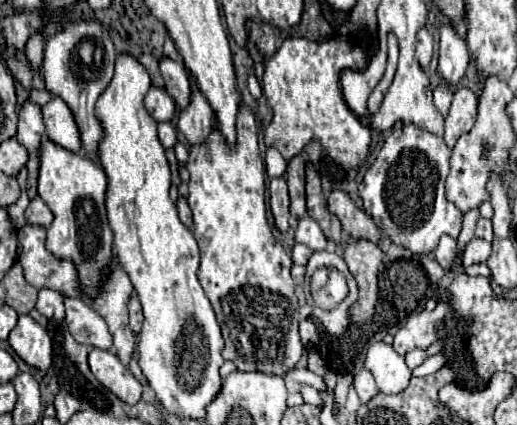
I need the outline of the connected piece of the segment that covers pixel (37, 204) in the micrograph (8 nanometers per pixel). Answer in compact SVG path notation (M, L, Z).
M37 196L37 198L31 200L29 208L25 210L25 220L27 220L27 224L37 224L37 226L49 228L51 222L53 222L53 214L47 208L47 204Z

